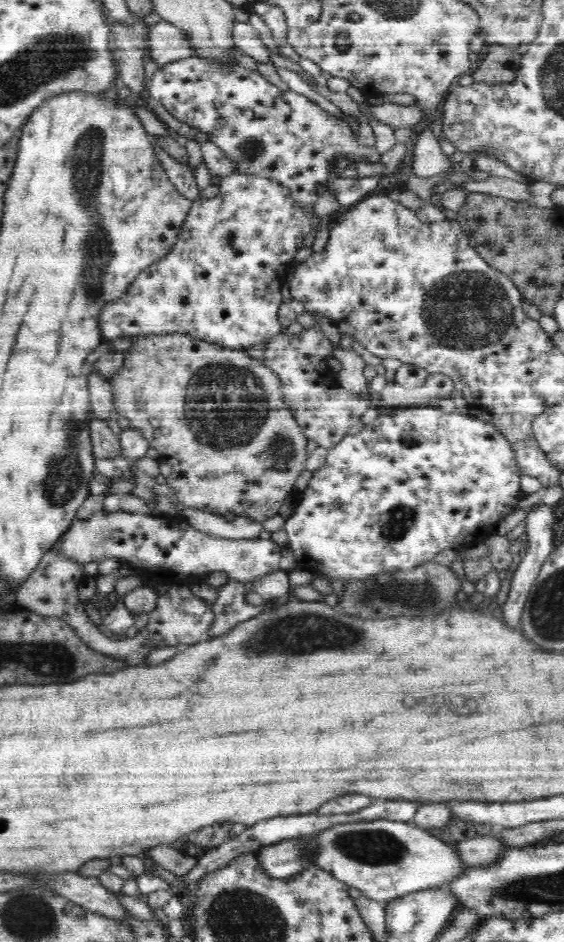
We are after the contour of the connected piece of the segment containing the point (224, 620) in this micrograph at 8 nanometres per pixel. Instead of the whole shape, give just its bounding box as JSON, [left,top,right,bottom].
[207,580,263,639]

